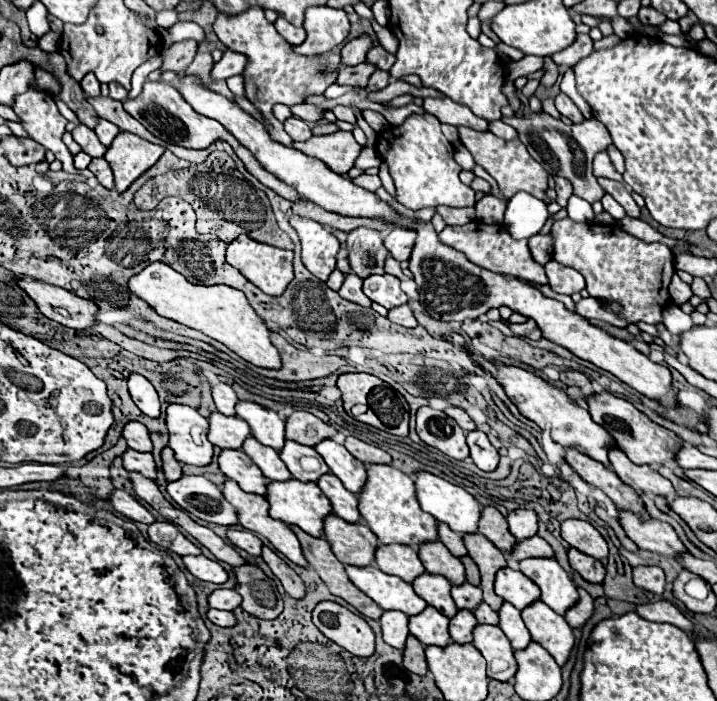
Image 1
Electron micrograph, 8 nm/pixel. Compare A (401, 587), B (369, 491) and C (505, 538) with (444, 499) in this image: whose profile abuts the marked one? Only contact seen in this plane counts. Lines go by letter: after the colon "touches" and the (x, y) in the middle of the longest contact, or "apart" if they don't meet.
A: apart
B: touches (419, 502)
C: touches (479, 517)

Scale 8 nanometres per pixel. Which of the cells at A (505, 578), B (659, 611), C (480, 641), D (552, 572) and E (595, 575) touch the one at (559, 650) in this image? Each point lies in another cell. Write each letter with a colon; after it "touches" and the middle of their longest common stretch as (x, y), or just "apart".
A: touches (530, 603)
B: apart
C: apart
D: touches (550, 607)
E: apart

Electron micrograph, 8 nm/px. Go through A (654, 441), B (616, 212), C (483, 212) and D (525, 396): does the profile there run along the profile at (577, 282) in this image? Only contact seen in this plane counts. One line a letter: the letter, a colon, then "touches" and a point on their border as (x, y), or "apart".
A: apart
B: apart
C: apart
D: apart

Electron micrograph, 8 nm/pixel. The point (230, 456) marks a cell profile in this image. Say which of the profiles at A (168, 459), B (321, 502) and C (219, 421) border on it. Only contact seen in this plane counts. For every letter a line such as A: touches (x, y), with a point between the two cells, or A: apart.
A: apart
B: touches (265, 487)
C: touches (232, 448)

